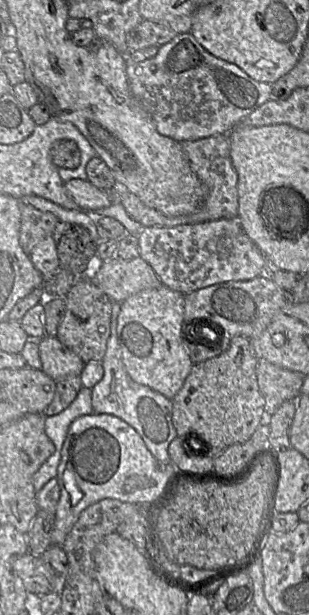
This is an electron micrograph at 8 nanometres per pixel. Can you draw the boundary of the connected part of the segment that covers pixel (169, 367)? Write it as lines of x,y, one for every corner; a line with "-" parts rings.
165,285
146,289
120,304
117,337
122,361
136,383
173,400
191,372
193,363
183,342
185,295

